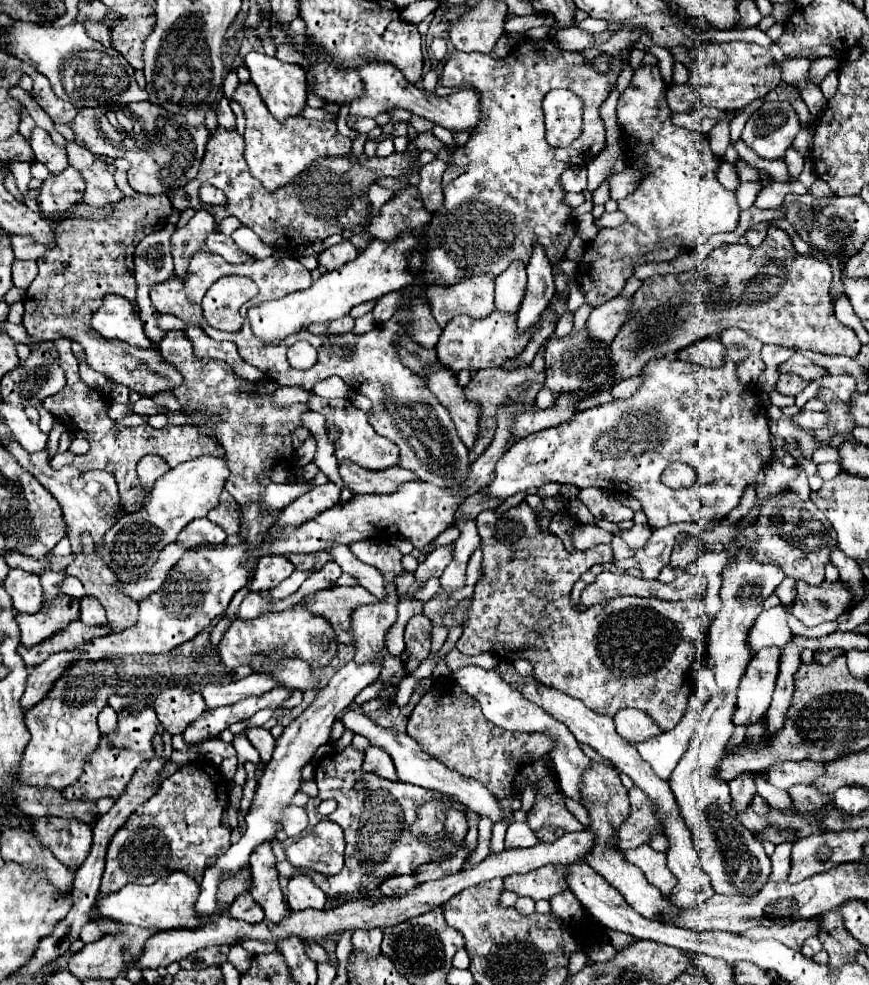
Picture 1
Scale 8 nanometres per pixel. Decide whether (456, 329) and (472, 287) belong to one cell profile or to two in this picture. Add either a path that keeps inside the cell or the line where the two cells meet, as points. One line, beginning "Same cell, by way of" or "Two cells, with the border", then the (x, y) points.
Two cells, with the border (443, 328), (452, 319), (459, 316), (468, 316), (473, 318), (473, 320), (485, 320), (495, 310)

